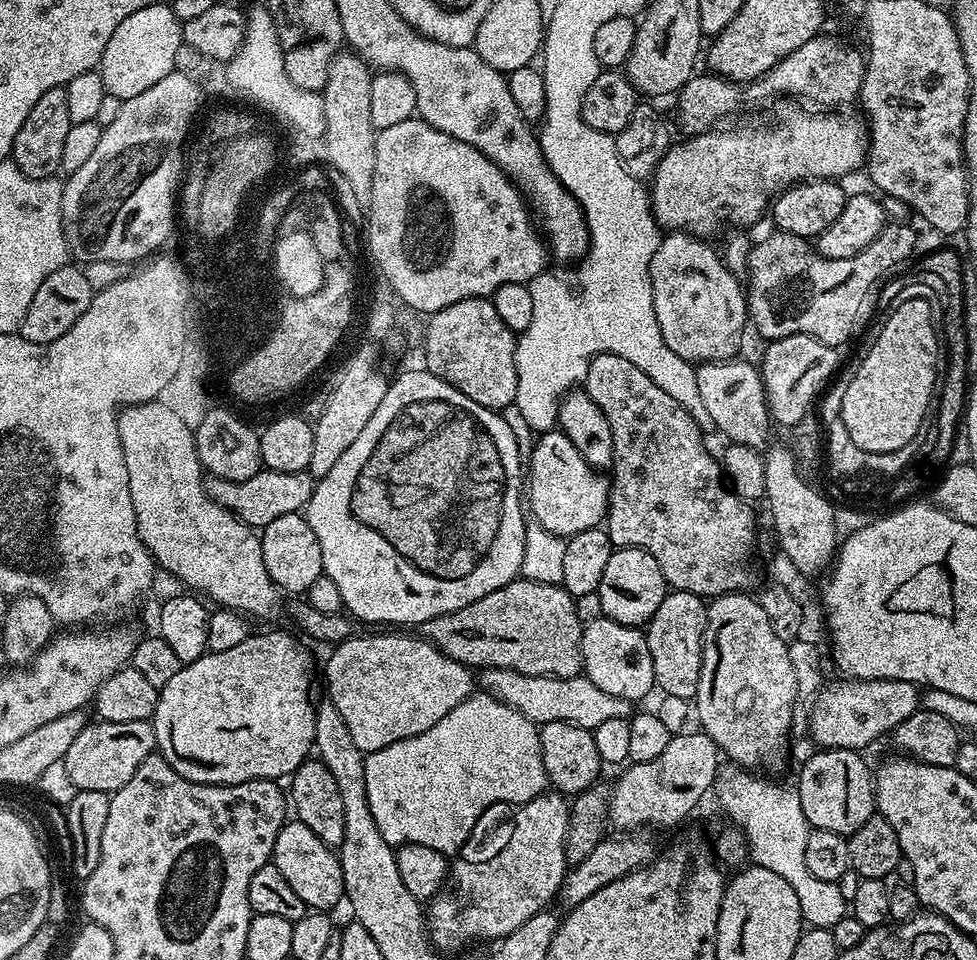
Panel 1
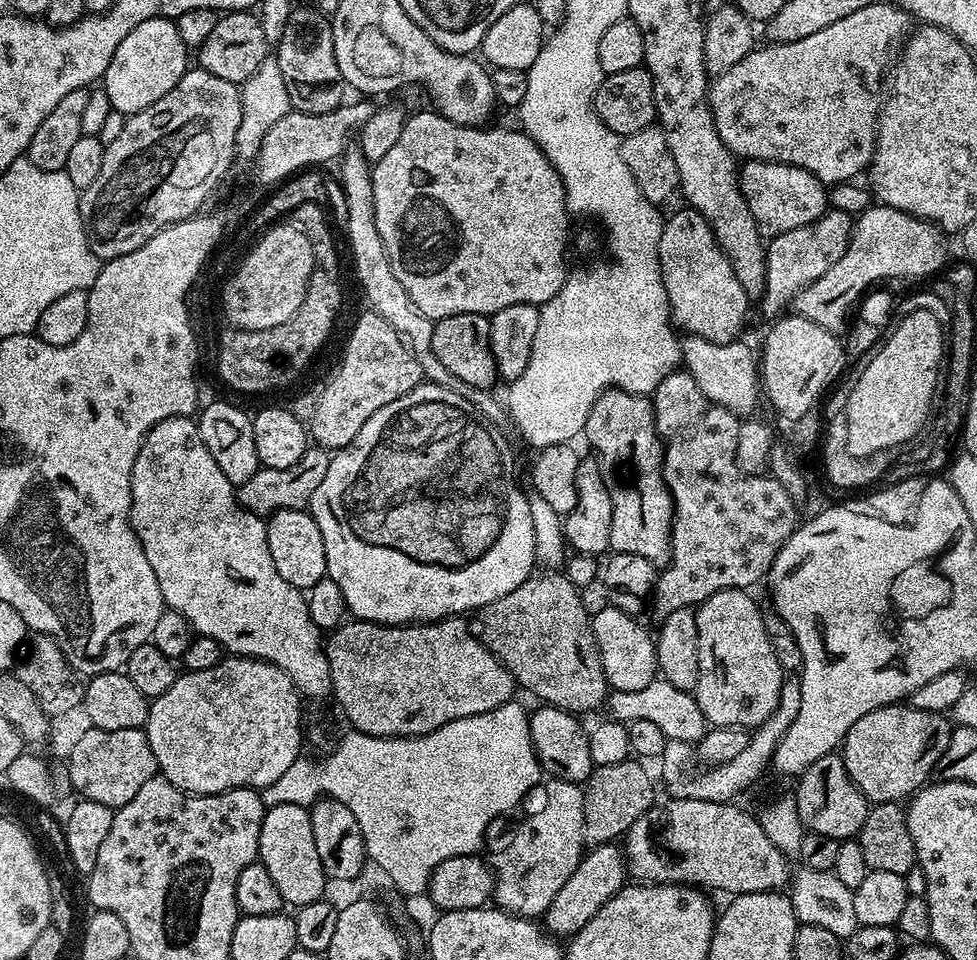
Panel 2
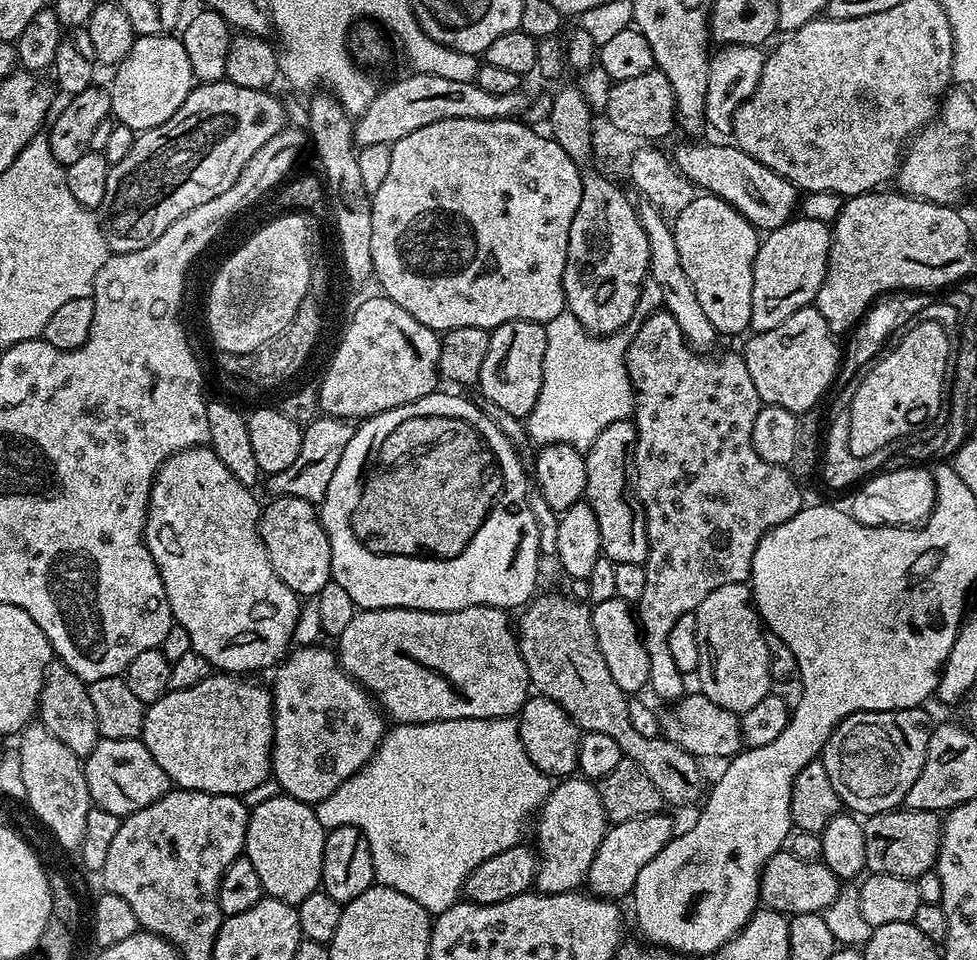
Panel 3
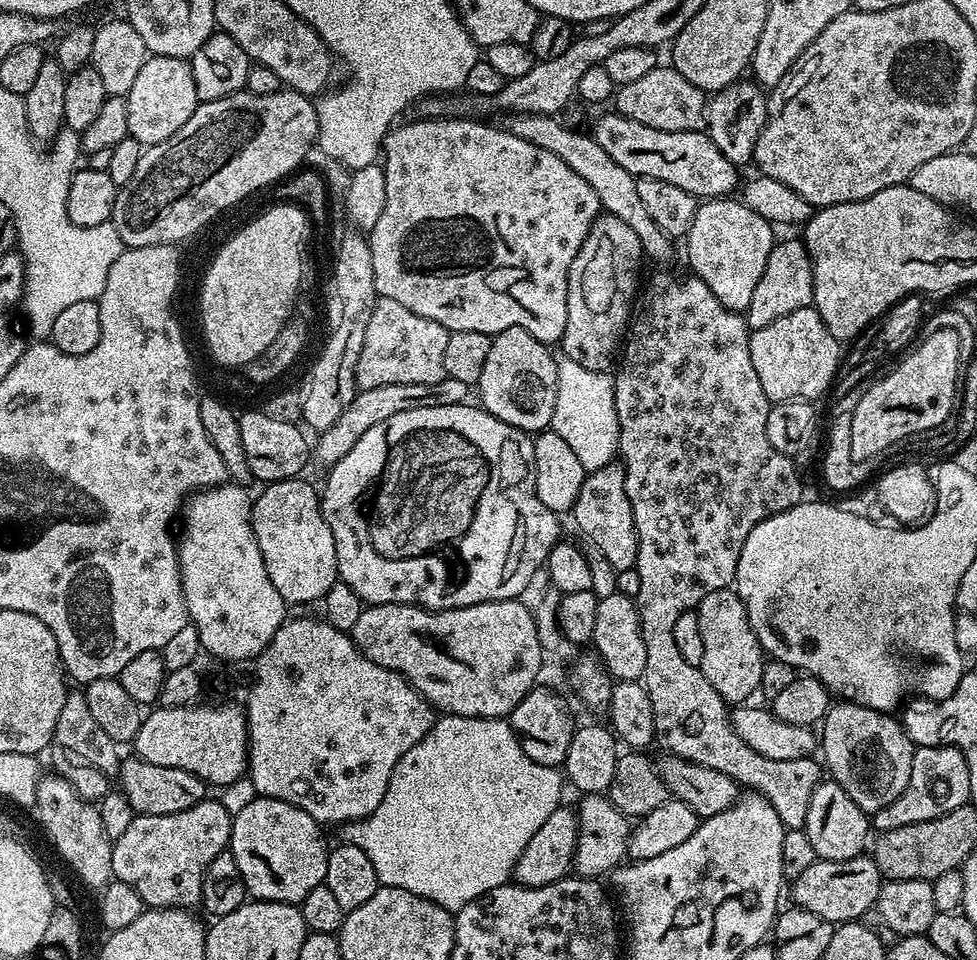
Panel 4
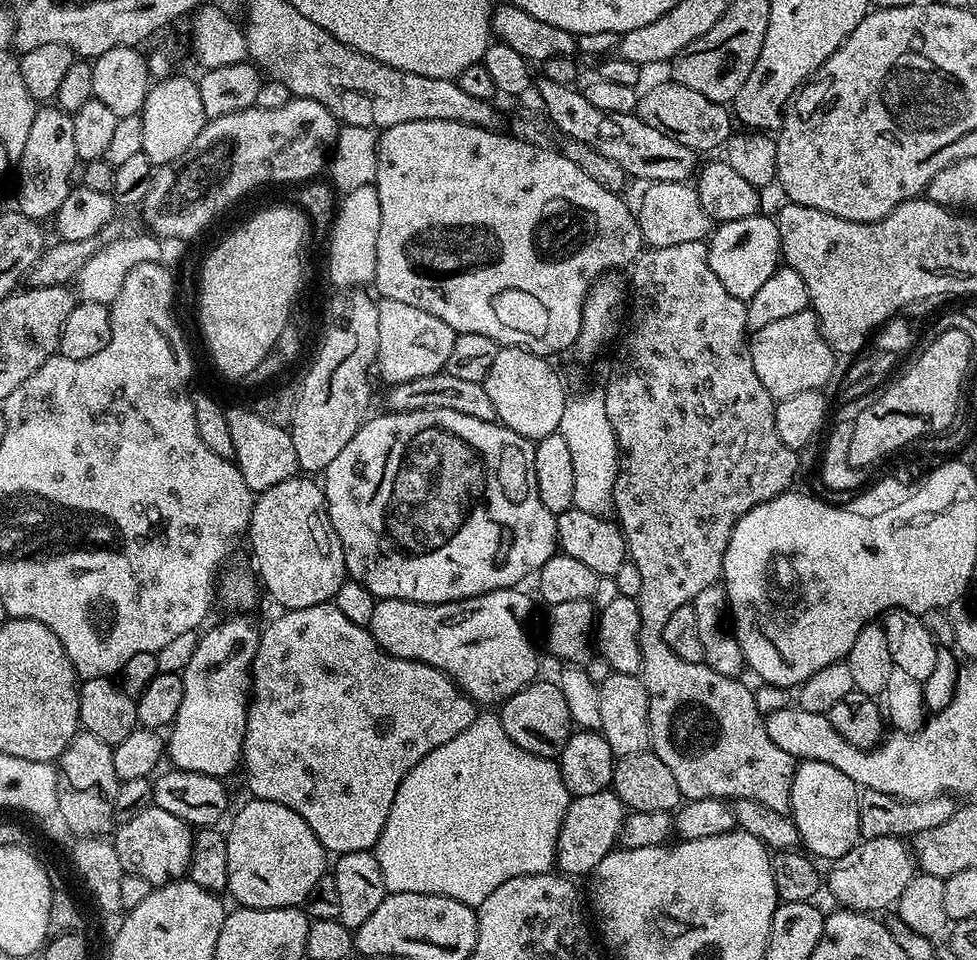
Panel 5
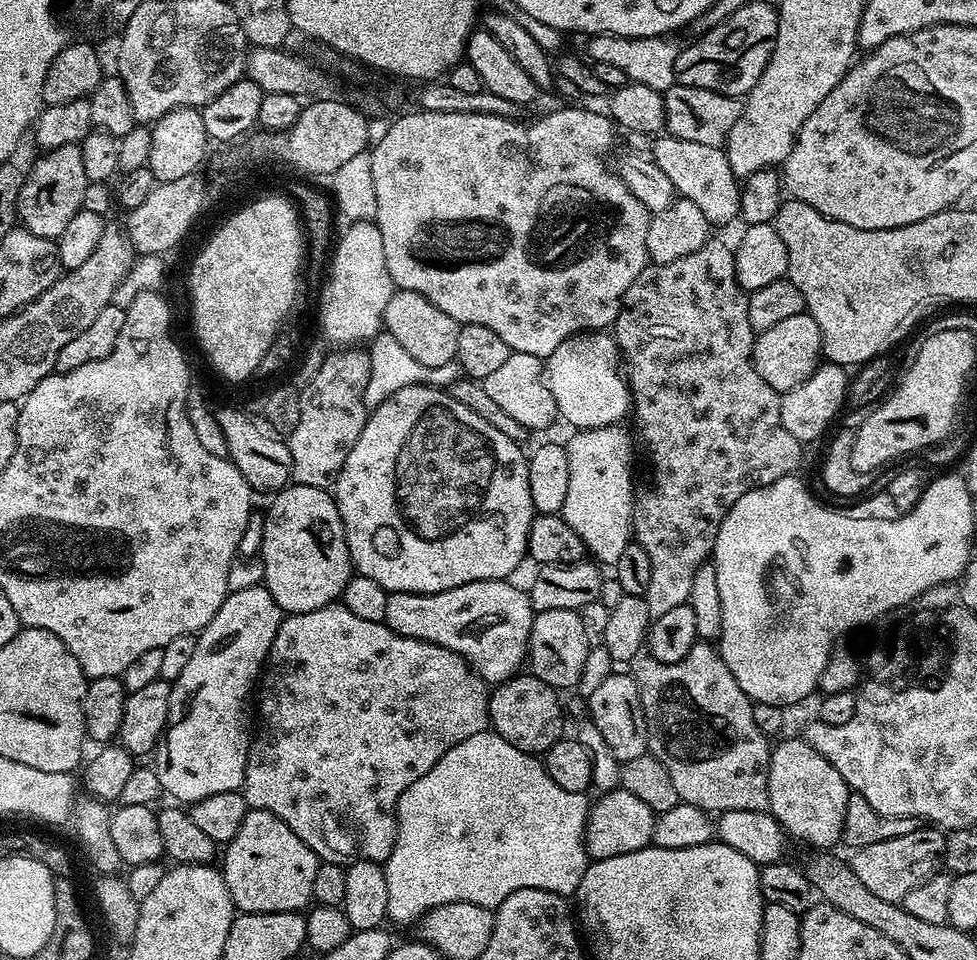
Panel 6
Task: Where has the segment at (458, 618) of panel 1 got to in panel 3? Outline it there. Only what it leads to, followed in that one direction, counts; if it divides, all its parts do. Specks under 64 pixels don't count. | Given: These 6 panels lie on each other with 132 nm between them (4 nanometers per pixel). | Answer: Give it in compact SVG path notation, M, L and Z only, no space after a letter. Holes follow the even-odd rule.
M540 594L520 614L518 643L522 658L528 667L531 687L539 695L558 702L562 706L562 710L566 710L566 714L570 714L570 718L578 725L581 733L593 732L614 738L614 742L618 742L618 746L622 750L624 759L634 762L634 766L638 766L638 770L642 770L642 774L646 774L646 778L650 778L650 782L654 782L654 786L658 786L658 794L662 794L662 798L669 805L692 804L699 796L701 799L706 792L704 776L700 773L701 761L697 757L691 756L686 750L682 750L682 746L678 746L663 734L654 738L646 738L643 734L638 734L638 730L634 730L634 726L630 726L629 697L618 686L618 682L614 682L610 669L606 667L606 658L602 658L602 650L598 650L598 638L594 634L591 607L585 601L573 599L568 594L563 594L563 596Z

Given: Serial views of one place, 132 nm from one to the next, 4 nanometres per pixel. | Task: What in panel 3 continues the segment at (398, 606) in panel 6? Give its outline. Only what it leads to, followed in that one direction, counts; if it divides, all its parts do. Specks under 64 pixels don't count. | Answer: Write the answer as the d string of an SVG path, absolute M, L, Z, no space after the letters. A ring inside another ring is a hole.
M474 606L457 612L423 612L417 608L365 608L350 618L350 626L338 638L338 659L341 668L356 680L375 699L385 717L396 724L429 724L439 720L502 720L519 713L530 695L528 667L520 653L517 633L508 625L509 613L503 608Z

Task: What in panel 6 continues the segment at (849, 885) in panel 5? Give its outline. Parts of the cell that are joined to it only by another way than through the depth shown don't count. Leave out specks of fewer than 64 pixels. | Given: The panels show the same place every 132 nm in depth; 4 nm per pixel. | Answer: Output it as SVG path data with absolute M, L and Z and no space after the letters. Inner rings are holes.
M917 828L901 838L886 839L853 851L850 863L854 874L882 900L901 903L910 890L936 875L943 867L945 835L936 828Z

